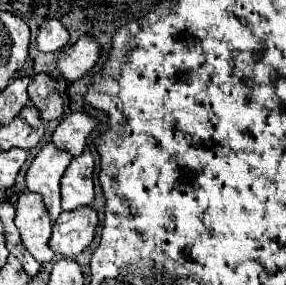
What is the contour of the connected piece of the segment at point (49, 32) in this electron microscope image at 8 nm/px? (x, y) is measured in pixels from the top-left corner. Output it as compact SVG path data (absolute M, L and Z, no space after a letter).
M45 20L39 26L37 48L41 52L59 52L65 48L67 40L69 40L69 32L65 30L65 26L59 20Z

